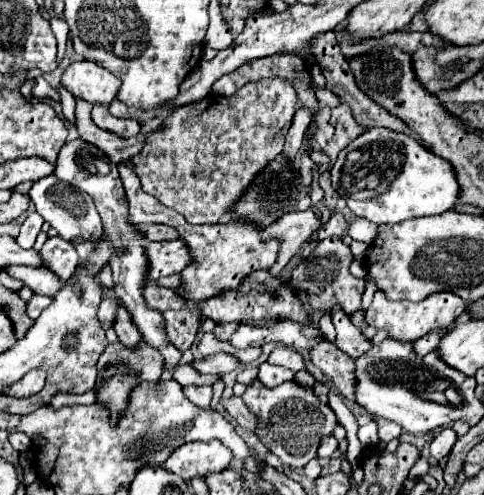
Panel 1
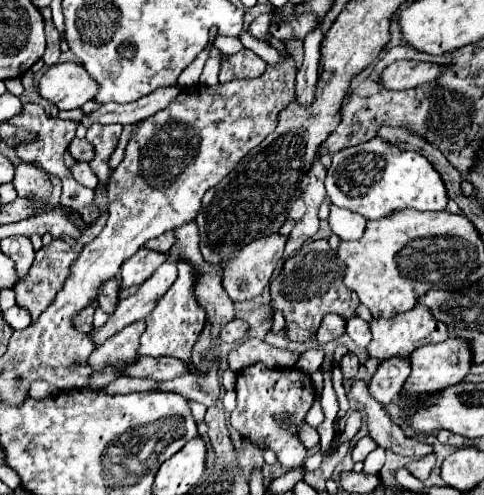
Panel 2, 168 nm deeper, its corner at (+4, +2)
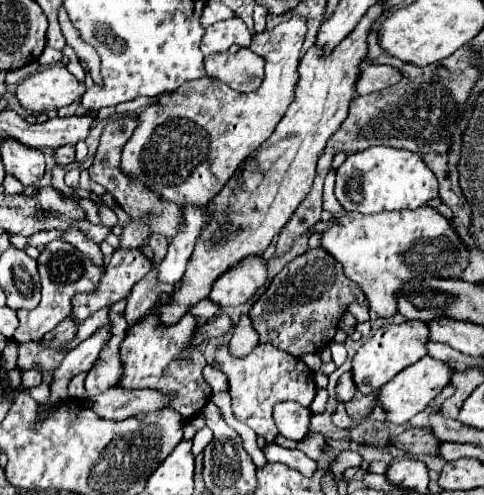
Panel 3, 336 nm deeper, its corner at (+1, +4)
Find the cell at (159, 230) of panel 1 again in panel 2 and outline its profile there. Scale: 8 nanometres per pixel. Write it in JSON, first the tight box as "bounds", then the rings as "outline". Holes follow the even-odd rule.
{"bounds":[148,231,176,253],"outline":[[[168,231],[168,233],[162,233],[160,237],[156,237],[156,239],[152,239],[152,241],[148,241],[148,249],[154,249],[154,251],[162,251],[162,253],[166,253],[166,251],[170,251],[170,247],[174,245],[174,241],[176,241],[176,237],[174,237],[174,233],[172,231]]]}

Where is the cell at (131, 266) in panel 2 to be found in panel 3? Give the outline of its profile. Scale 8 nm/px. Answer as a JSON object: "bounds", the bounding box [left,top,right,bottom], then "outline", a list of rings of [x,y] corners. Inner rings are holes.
{"bounds":[71,249,151,323],"outline":[[[127,249],[115,251],[111,261],[105,267],[105,275],[101,277],[99,287],[91,291],[91,295],[75,295],[71,299],[71,317],[77,323],[83,323],[91,313],[111,307],[119,299],[131,293],[131,287],[151,269],[149,261],[141,255],[141,251]]]}

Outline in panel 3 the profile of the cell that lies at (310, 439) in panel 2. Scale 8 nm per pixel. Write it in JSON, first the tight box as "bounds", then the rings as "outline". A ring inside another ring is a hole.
{"bounds":[273,401,309,439],"outline":[[[285,401],[285,403],[277,403],[273,407],[273,421],[279,429],[279,433],[283,433],[289,439],[303,439],[309,427],[309,409],[293,403],[293,401]]]}

